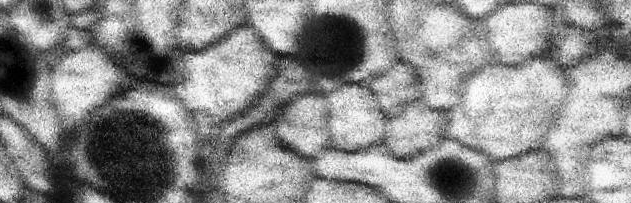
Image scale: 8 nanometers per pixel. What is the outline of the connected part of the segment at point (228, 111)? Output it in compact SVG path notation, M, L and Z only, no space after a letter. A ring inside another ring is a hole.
M238 27L225 41L219 41L207 51L199 51L195 55L183 53L183 59L179 59L179 49L171 51L165 71L169 73L171 83L175 83L173 87L177 91L176 95L189 107L189 111L195 117L209 115L211 119L223 123L236 119L237 115L253 107L253 101L263 93L263 87L267 89L269 81L277 73L275 61L277 55L271 53L265 43L261 49L261 41L255 37L251 27ZM183 77L185 77L185 85L183 85Z

